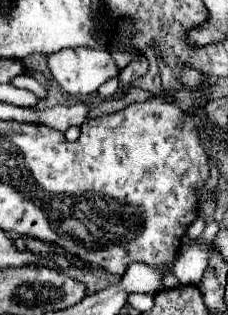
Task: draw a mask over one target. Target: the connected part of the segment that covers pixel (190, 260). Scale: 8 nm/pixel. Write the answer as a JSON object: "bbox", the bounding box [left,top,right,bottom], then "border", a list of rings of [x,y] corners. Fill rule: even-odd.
{"bbox":[170,242,212,284],"border":[[[186,242],[182,246],[182,252],[176,254],[174,264],[170,266],[172,274],[182,282],[182,284],[198,284],[202,280],[202,274],[208,266],[208,258],[212,252],[212,244],[204,246],[198,242]]]}

